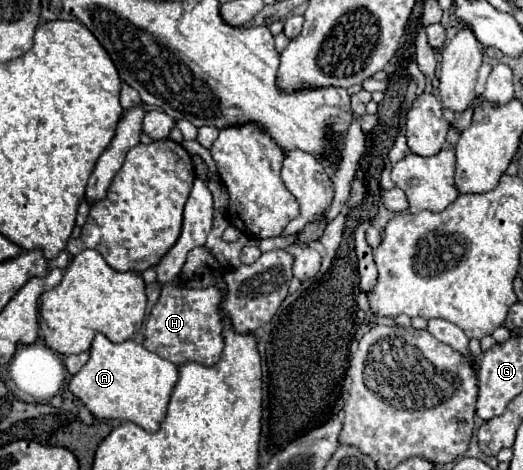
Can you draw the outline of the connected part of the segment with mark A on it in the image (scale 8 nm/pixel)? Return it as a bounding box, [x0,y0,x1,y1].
[68,334,178,432]

